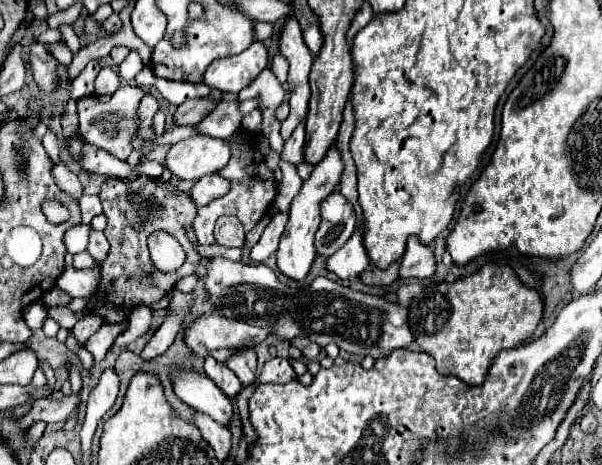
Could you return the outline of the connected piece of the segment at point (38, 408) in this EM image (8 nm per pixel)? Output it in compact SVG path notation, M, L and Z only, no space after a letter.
M68 395L68 397L50 397L46 401L36 401L32 409L18 419L18 429L26 431L36 421L54 423L54 421L66 421L78 407L80 395Z

